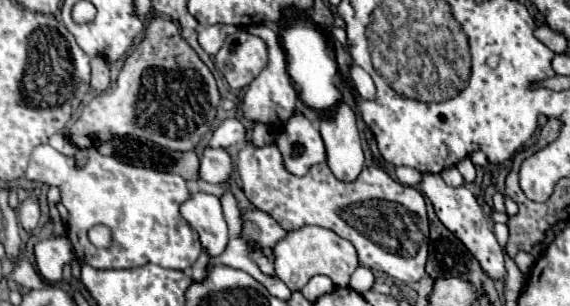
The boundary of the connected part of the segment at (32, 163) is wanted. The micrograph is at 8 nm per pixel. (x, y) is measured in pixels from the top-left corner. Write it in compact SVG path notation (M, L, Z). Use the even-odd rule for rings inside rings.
M41 144L33 150L25 172L27 178L61 190L61 202L69 212L67 238L75 256L93 268L135 268L145 264L173 270L189 268L189 254L195 246L193 230L179 214L179 204L189 194L187 182L177 174L133 166L115 156L103 156L95 146L85 148L83 154L87 162L77 166L75 156L65 156L49 144ZM97 224L111 230L113 242L109 248L97 248L89 242L87 230Z

